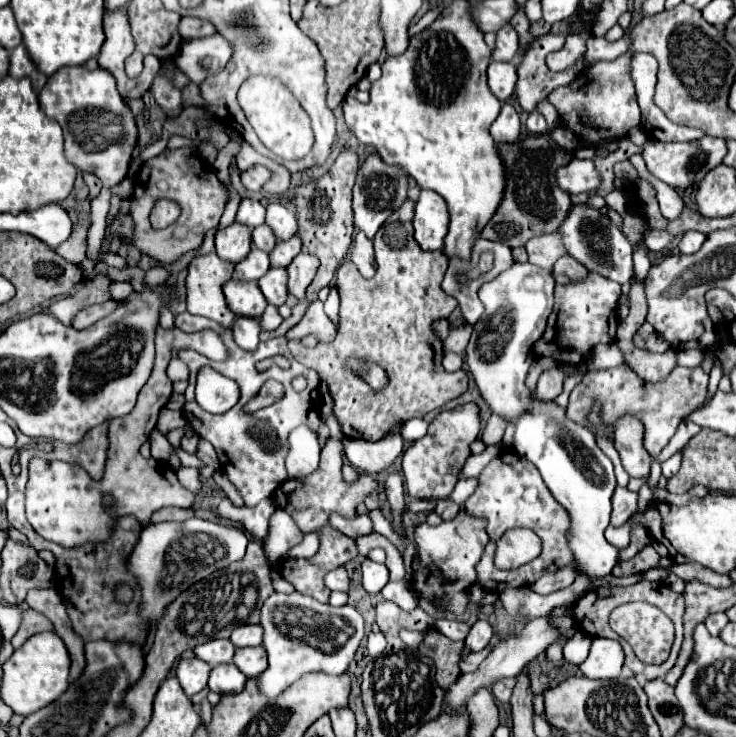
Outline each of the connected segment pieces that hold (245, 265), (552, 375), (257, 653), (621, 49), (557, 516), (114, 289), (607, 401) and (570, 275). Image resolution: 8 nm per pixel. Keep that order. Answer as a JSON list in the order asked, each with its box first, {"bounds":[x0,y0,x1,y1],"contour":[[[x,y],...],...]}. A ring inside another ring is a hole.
[{"bounds":[234,247,270,281],"contour":[[[252,247],[252,251],[246,255],[246,259],[236,263],[234,277],[236,279],[244,279],[244,281],[258,281],[262,275],[266,275],[268,269],[270,269],[268,253],[266,251],[258,251],[256,247]]]},{"bounds":[536,367,564,399],"contour":[[[554,367],[540,375],[536,385],[536,395],[542,399],[554,399],[562,393],[562,385],[564,385],[564,375]]]},{"bounds":[234,645,268,679],"contour":[[[258,645],[258,647],[236,649],[234,665],[236,665],[248,679],[256,679],[256,677],[268,667],[268,665],[266,665],[266,651],[264,651],[264,647]]]},{"bounds":[584,29,632,69],"contour":[[[630,29],[626,31],[626,35],[614,43],[606,41],[606,39],[598,39],[598,37],[590,37],[588,39],[588,51],[586,51],[586,59],[584,59],[584,69],[592,67],[598,61],[614,61],[620,55],[628,53],[632,47],[632,35]]]},{"bounds":[464,449,574,591],"contour":[[[502,449],[480,473],[476,491],[468,497],[464,503],[464,509],[468,515],[486,519],[486,533],[490,535],[490,543],[484,549],[484,555],[476,567],[478,579],[488,591],[502,591],[504,587],[522,587],[536,583],[542,575],[556,571],[556,567],[566,567],[574,561],[572,549],[568,545],[568,533],[570,533],[570,515],[568,511],[552,497],[548,487],[544,485],[538,469],[522,459],[512,449]],[[510,527],[528,527],[542,539],[542,553],[518,567],[516,571],[500,571],[494,567],[494,541],[504,535]]]},{"bounds":[110,283,132,301],"contour":[[[112,283],[110,285],[110,299],[114,301],[124,301],[132,295],[132,285],[130,283]]]},{"bounds":[568,365,708,455],"contour":[[[618,365],[618,367],[612,367],[612,369],[588,371],[584,375],[582,383],[578,387],[574,387],[572,393],[570,393],[568,415],[570,415],[570,419],[580,423],[582,427],[594,431],[586,423],[586,413],[592,407],[592,401],[600,399],[602,421],[606,423],[610,435],[614,431],[612,427],[614,427],[614,421],[618,419],[618,415],[624,415],[624,413],[638,415],[638,419],[642,419],[642,423],[646,425],[644,447],[650,455],[658,455],[668,445],[668,441],[672,439],[678,425],[690,415],[690,411],[698,409],[704,403],[706,389],[708,389],[708,373],[704,373],[702,367],[692,367],[692,369],[676,367],[664,381],[650,383],[650,381],[644,381],[638,375],[634,375],[634,371],[630,367]]]},{"bounds":[554,257,588,285],"contour":[[[562,257],[556,261],[554,265],[554,273],[556,273],[556,279],[558,279],[558,285],[568,285],[568,283],[578,283],[578,281],[584,281],[588,271],[584,265],[580,263],[574,263],[572,259],[568,257]]]}]

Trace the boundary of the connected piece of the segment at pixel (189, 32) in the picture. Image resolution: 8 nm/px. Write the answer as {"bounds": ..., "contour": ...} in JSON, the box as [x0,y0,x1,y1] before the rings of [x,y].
{"bounds":[180,17,216,39],"contour":[[[182,17],[180,21],[180,35],[190,39],[202,39],[216,33],[216,27],[210,21],[198,19],[198,17]]]}

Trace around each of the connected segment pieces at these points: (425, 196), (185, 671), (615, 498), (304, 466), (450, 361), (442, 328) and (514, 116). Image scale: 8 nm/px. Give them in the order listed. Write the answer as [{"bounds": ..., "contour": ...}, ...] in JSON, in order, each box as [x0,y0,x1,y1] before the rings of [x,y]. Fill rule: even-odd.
[{"bounds":[414,189,448,251],"contour":[[[422,189],[414,209],[414,237],[418,245],[424,251],[442,251],[446,233],[448,233],[446,201],[438,193]]]},{"bounds":[176,657,210,697],"contour":[[[198,657],[180,659],[180,663],[176,667],[176,677],[188,697],[192,697],[194,693],[198,693],[206,687],[208,675],[210,675],[210,665]]]},{"bounds":[610,487,638,527],"contour":[[[616,487],[614,495],[612,495],[612,519],[610,525],[620,527],[622,523],[626,523],[626,519],[630,519],[630,515],[638,511],[638,493],[628,491],[626,487]]]},{"bounds":[286,425,320,479],"contour":[[[300,425],[290,433],[288,443],[290,443],[290,449],[286,455],[288,477],[304,479],[318,467],[318,461],[320,461],[318,435],[306,425]]]},{"bounds":[442,353,464,371],"contour":[[[446,353],[442,359],[442,365],[446,371],[458,371],[462,367],[462,363],[464,363],[464,359],[458,353]]]},{"bounds":[432,319,450,341],"contour":[[[436,319],[436,321],[432,323],[432,331],[434,331],[434,335],[436,335],[440,341],[446,341],[446,337],[450,335],[448,321],[446,321],[446,319]]]},{"bounds":[490,103,520,143],"contour":[[[502,103],[502,111],[490,127],[494,141],[500,143],[514,143],[520,135],[520,117],[512,103]]]}]

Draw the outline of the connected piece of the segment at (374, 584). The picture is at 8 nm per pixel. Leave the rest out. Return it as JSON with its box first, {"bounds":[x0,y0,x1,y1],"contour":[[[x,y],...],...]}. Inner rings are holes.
{"bounds":[362,559,388,595],"contour":[[[364,559],[364,563],[362,563],[362,585],[364,585],[364,589],[370,595],[378,595],[386,583],[388,583],[386,565]]]}

